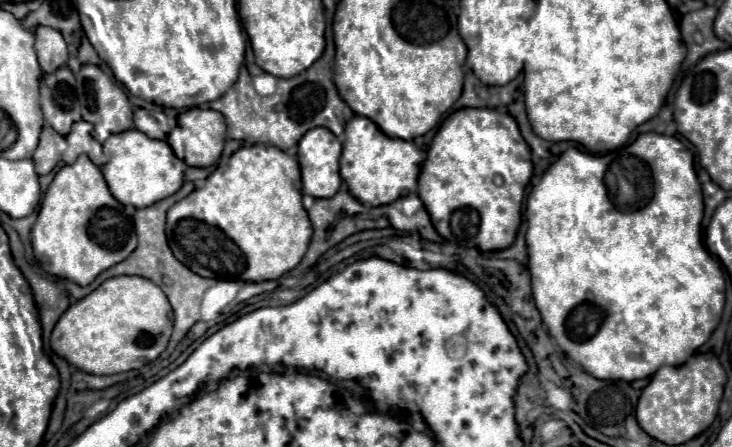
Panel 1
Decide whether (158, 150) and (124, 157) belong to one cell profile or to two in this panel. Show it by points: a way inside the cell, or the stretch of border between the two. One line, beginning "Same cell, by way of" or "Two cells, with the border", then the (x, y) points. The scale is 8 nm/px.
Same cell, by way of (147, 151), (125, 158)

